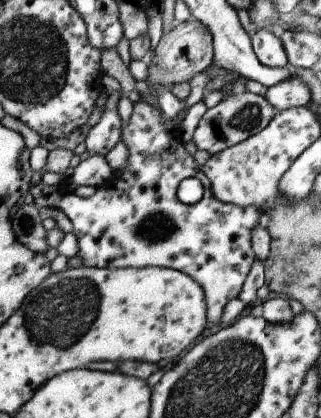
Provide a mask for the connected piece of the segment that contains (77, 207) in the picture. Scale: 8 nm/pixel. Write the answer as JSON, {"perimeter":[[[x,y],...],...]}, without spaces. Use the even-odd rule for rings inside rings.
{"perimeter":[[[138,100],[133,104],[130,119],[121,131],[121,138],[128,152],[128,164],[121,169],[120,176],[116,174],[117,170],[114,170],[112,178],[95,188],[91,197],[76,196],[74,191],[62,194],[57,187],[44,187],[41,181],[34,186],[29,186],[28,191],[33,198],[32,204],[37,208],[41,206],[56,208],[70,220],[73,226],[71,233],[76,235],[79,246],[76,255],[81,258],[84,267],[101,269],[166,267],[183,272],[200,285],[206,308],[205,320],[210,324],[212,322],[216,324],[220,320],[220,314],[226,302],[237,298],[255,258],[251,251],[249,232],[258,220],[263,220],[264,209],[256,206],[241,209],[216,200],[212,196],[209,180],[194,162],[192,155],[186,152],[180,138],[174,140],[172,134],[164,131],[163,124],[166,118],[160,116],[159,112],[153,101]],[[186,168],[197,168],[194,170],[193,177],[203,186],[203,196],[191,205],[185,205],[176,196],[179,181],[187,178]]]}

